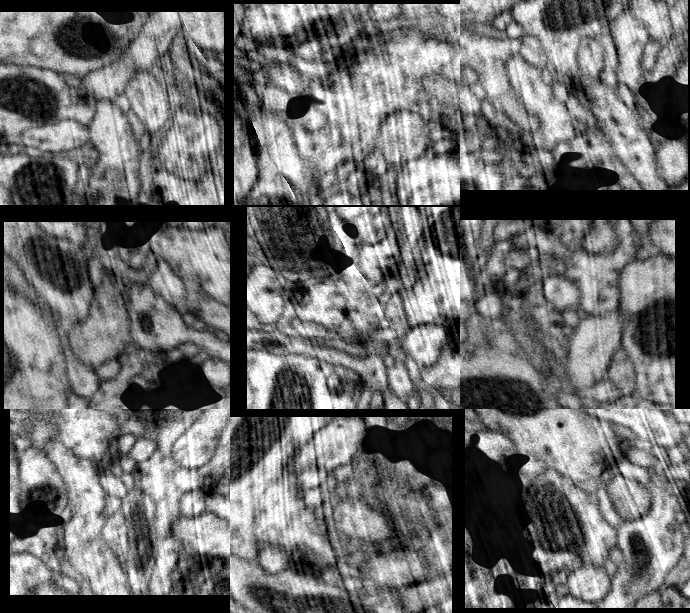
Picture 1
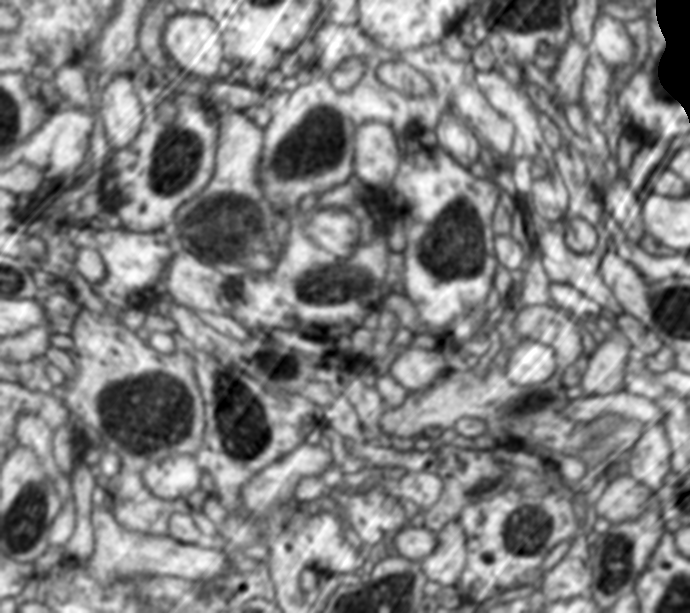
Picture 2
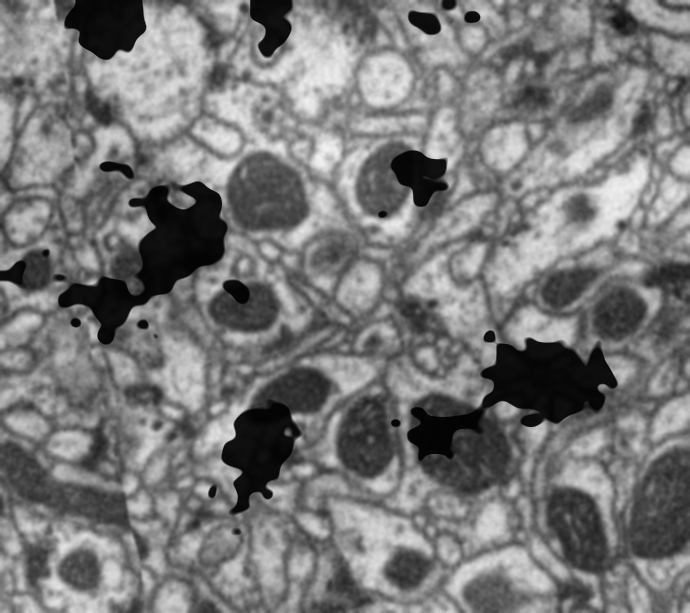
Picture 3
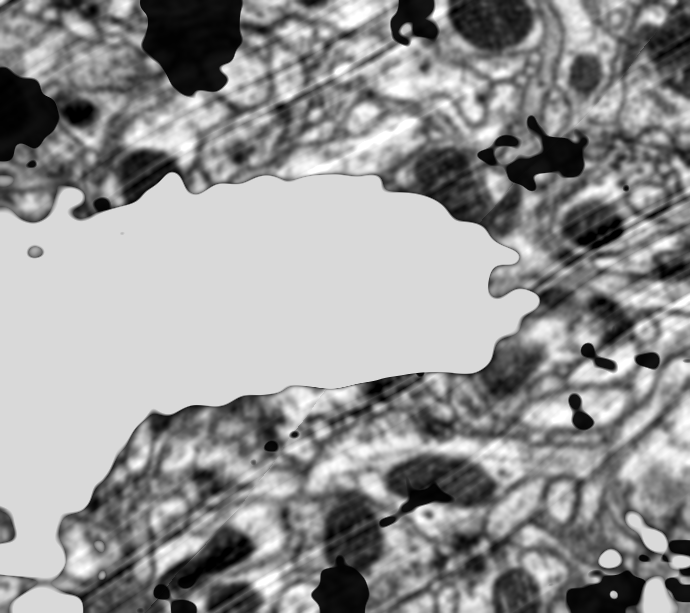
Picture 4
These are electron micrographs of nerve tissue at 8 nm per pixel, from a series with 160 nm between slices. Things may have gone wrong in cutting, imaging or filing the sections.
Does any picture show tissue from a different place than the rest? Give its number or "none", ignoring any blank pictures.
none

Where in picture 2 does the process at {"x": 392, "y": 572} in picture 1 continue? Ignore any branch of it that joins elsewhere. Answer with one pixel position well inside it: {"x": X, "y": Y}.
{"x": 414, "y": 543}

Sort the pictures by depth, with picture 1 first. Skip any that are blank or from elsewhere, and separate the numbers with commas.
1, 2, 3, 4

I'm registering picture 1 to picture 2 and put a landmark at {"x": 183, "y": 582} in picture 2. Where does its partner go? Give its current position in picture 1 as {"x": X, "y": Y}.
{"x": 174, "y": 549}

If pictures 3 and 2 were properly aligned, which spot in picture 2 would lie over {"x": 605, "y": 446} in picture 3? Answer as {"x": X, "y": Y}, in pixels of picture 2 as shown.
{"x": 13, "y": 419}

